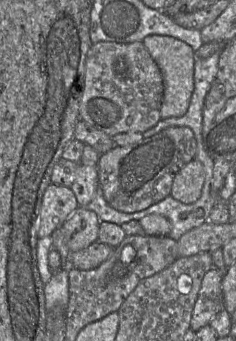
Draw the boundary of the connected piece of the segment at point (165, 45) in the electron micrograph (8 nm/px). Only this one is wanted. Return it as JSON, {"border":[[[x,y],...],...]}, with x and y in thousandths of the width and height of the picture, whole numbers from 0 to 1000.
{"border":[[[627,103],[606,114],[606,129],[674,194],[691,223],[682,346],[775,340],[797,323],[822,267],[822,194],[835,170],[826,147],[788,123],[699,103]]]}

